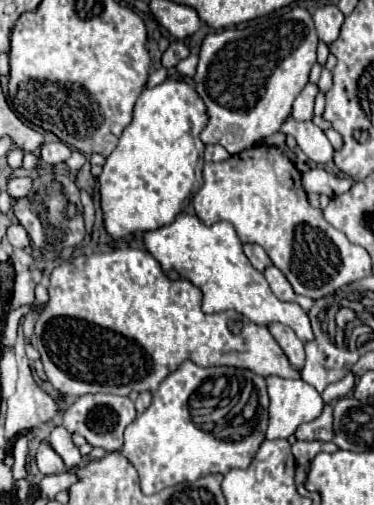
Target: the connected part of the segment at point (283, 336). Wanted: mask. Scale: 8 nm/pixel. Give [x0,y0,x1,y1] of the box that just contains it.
[269,323,305,369]

